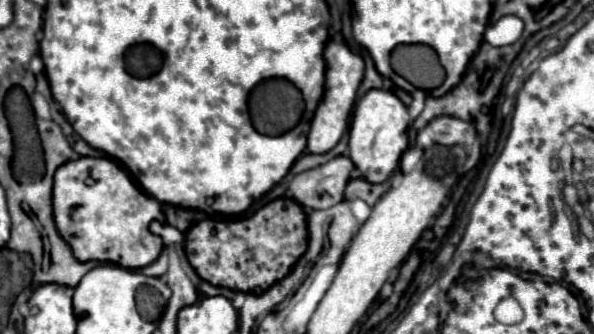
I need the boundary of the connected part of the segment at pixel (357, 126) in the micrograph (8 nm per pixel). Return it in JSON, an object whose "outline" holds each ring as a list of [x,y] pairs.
{"outline":[[[370,89],[354,109],[350,125],[350,159],[360,169],[362,177],[370,183],[384,183],[398,167],[402,153],[408,149],[408,123],[410,115],[406,105],[390,91]]]}

